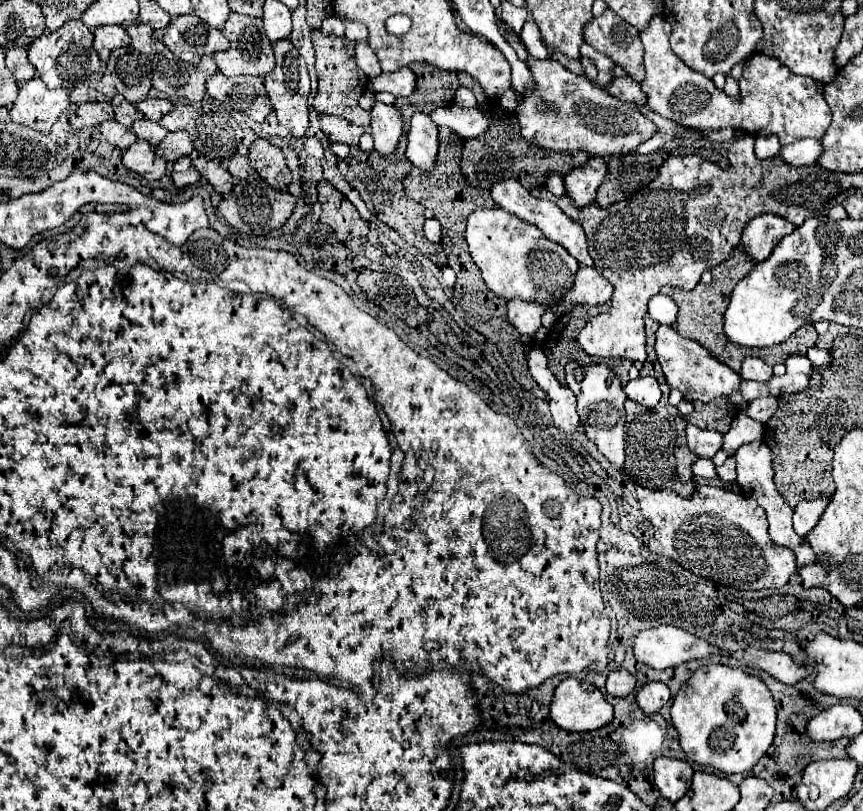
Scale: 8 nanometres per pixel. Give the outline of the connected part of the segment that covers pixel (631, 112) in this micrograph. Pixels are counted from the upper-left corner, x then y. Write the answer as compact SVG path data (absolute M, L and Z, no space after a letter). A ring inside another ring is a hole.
M530 56L528 68L536 80L536 92L524 94L516 106L520 132L524 138L550 150L578 150L586 148L594 156L632 152L638 144L656 134L650 118L640 114L628 102L618 100L584 76L572 74L556 60L536 60Z

